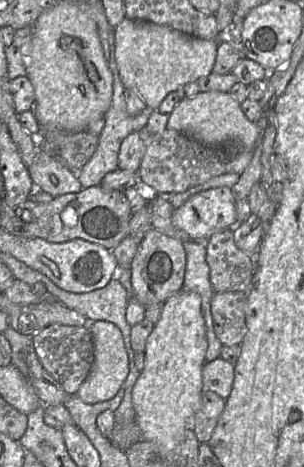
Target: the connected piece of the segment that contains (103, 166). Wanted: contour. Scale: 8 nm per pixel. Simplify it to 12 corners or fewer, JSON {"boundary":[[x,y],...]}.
{"boundary":[[109,32],[111,105],[98,145],[77,171],[82,189],[100,184],[118,168],[122,141],[145,127],[152,109],[130,116]]}

